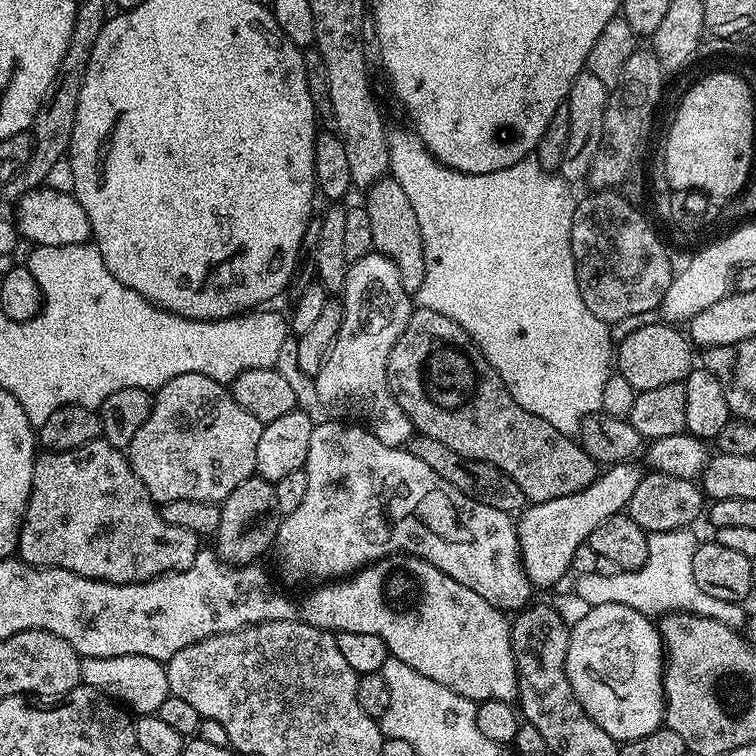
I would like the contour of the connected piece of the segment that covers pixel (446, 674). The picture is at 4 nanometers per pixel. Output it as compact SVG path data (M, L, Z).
M397 554L395 556L383 556L380 560L375 560L373 564L366 564L358 572L352 573L351 576L343 577L339 580L321 583L304 601L300 604L299 619L310 626L324 628L330 633L353 632L354 634L378 634L382 642L386 642L388 655L393 660L406 662L410 670L418 670L418 674L426 674L426 678L434 678L442 686L454 690L459 696L465 696L467 700L501 700L507 704L512 704L518 697L518 674L516 673L516 663L514 662L514 650L512 649L512 626L509 617L501 609L494 607L482 594L474 594L470 586L462 586L450 574L442 574L438 566L423 560L421 556L410 556L407 554Z

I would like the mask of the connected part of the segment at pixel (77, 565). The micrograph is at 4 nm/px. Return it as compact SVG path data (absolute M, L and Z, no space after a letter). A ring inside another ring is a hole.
M101 438L94 442L86 442L86 446L78 446L69 452L41 451L36 458L34 466L34 478L32 479L32 493L28 499L28 509L24 512L24 522L20 526L20 542L18 545L19 559L34 568L61 568L70 570L79 576L85 576L91 580L105 580L111 584L141 584L147 580L153 580L155 576L167 576L170 572L185 572L194 562L194 558L202 547L201 537L194 534L194 530L186 530L179 526L170 526L160 517L160 510L152 495L142 486L142 478L134 474L127 455L121 449Z

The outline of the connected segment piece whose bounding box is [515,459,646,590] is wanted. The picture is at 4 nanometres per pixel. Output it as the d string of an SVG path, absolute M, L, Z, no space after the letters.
M631 459L607 465L595 482L586 486L586 490L566 494L562 498L550 498L550 502L529 503L519 513L515 526L520 543L520 560L533 589L548 588L564 575L569 575L577 548L588 542L590 534L594 534L596 527L606 522L606 518L621 515L627 509L634 490L638 490L638 482L642 482L646 474L645 469L640 469L636 463L635 459Z

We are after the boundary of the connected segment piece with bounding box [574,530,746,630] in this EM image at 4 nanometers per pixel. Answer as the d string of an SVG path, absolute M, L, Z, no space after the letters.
M692 530L651 533L646 562L633 572L621 571L609 576L597 572L577 575L574 581L581 602L588 608L621 604L650 617L665 612L689 612L702 618L714 618L724 626L743 629L746 624L745 605L726 602L722 598L706 594L706 590L702 590L702 586L698 586L698 581L694 579L694 554L698 547L698 539L696 540L694 533Z

